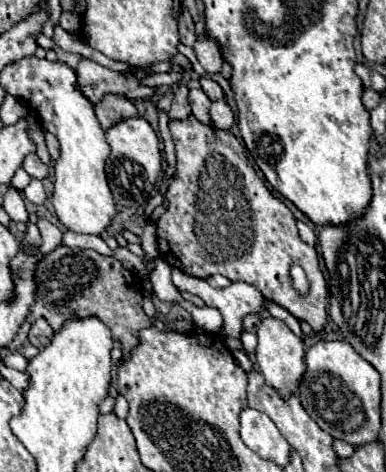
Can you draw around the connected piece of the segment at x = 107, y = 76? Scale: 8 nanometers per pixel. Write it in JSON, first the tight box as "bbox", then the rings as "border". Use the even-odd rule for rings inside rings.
{"bbox":[76,59,154,103],"border":[[[82,59],[76,67],[76,73],[82,93],[92,103],[96,103],[104,93],[122,93],[128,99],[148,99],[154,93],[154,89],[140,85],[140,81],[134,75],[124,77],[116,71],[98,65],[92,59]]]}

